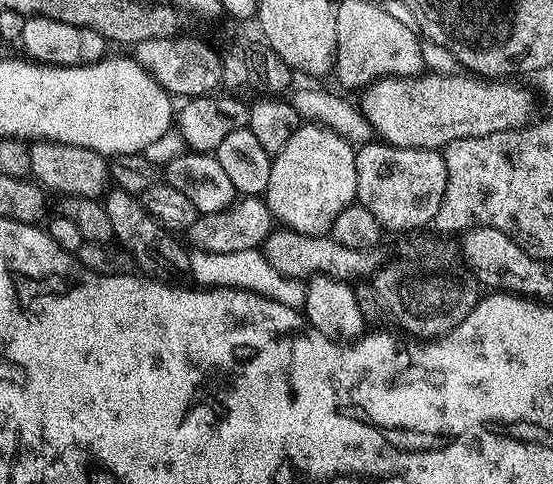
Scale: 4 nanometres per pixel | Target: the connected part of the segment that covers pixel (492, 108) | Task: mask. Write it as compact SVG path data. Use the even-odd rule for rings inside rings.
M422 72L411 78L378 78L364 87L365 94L359 101L359 109L372 133L390 146L441 150L447 144L475 136L491 136L491 132L522 130L534 121L537 102L525 86L516 86L513 80L486 80L468 73Z

